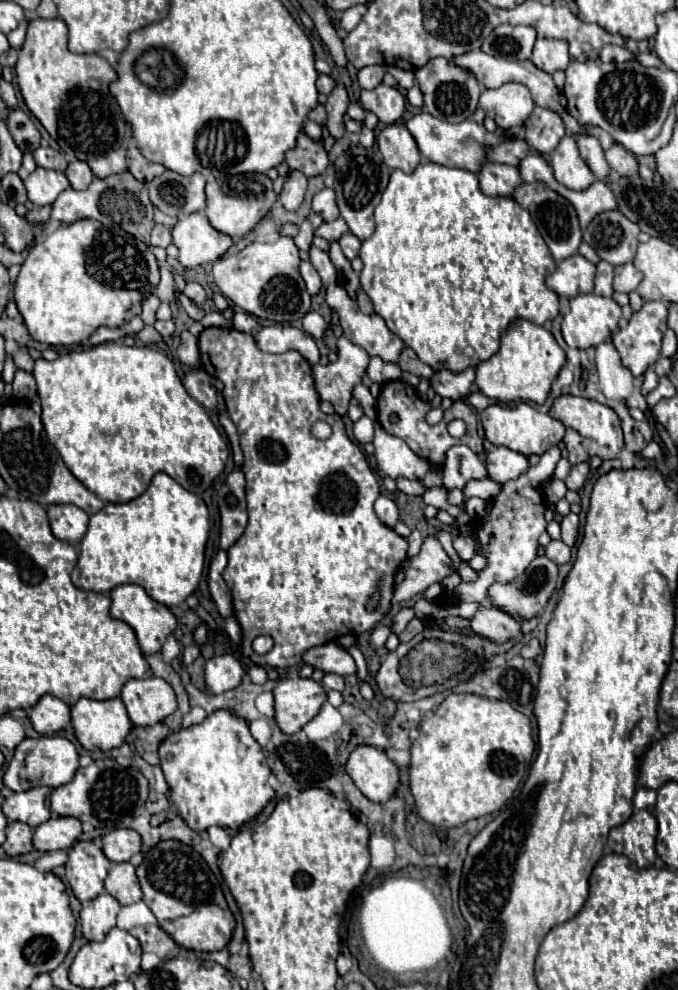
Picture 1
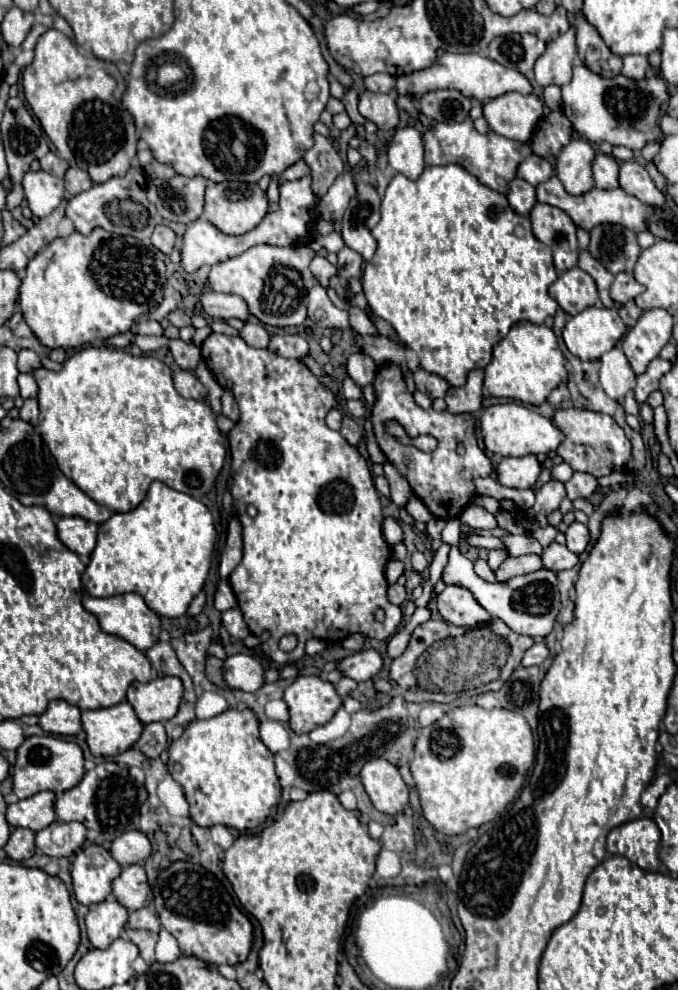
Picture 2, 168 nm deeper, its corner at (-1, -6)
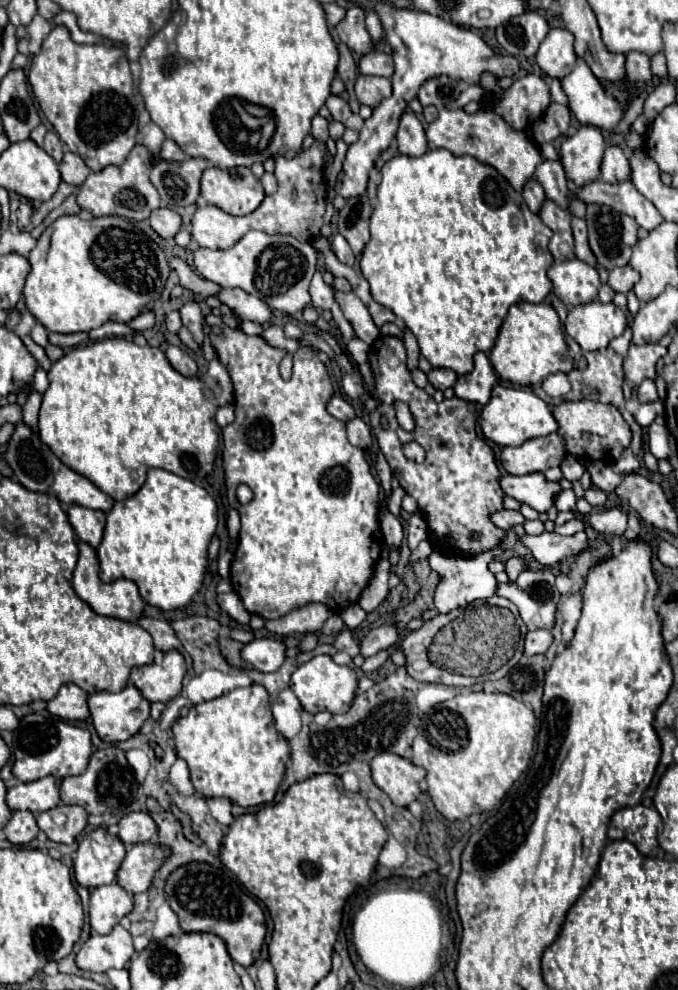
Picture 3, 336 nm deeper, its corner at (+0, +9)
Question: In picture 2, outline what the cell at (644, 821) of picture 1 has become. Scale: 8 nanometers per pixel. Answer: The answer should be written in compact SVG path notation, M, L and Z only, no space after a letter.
M635 819L615 827L607 835L607 851L611 855L623 855L637 867L645 871L659 869L659 849L661 831L653 819Z

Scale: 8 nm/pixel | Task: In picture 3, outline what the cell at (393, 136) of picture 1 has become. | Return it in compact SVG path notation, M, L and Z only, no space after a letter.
M404 112L398 124L396 132L398 140L398 152L406 156L422 156L426 148L426 136L424 136L424 126L416 118L414 112Z

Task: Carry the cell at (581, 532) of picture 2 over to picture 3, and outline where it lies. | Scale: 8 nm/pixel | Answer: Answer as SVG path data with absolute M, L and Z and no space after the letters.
M612 508L602 514L590 514L588 524L600 532L600 534L624 534L626 530L626 510L622 508Z

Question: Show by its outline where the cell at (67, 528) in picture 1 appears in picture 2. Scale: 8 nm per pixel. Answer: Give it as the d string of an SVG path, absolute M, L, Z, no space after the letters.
M61 517L57 521L59 539L77 555L91 555L97 543L97 523L81 517Z

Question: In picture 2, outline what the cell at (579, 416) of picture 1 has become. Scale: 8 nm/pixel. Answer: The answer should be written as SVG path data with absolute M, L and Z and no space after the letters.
M557 409L553 415L553 423L565 435L555 453L567 465L571 465L573 471L603 477L613 471L623 471L631 459L631 441L625 437L623 429L613 421L613 417L605 413L595 413L587 409Z

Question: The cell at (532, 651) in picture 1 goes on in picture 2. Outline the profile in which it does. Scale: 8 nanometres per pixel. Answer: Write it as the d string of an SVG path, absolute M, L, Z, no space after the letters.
M535 641L535 645L531 649L525 651L525 657L523 657L523 665L525 667L531 667L531 665L541 665L545 659L549 657L549 649L543 641Z

